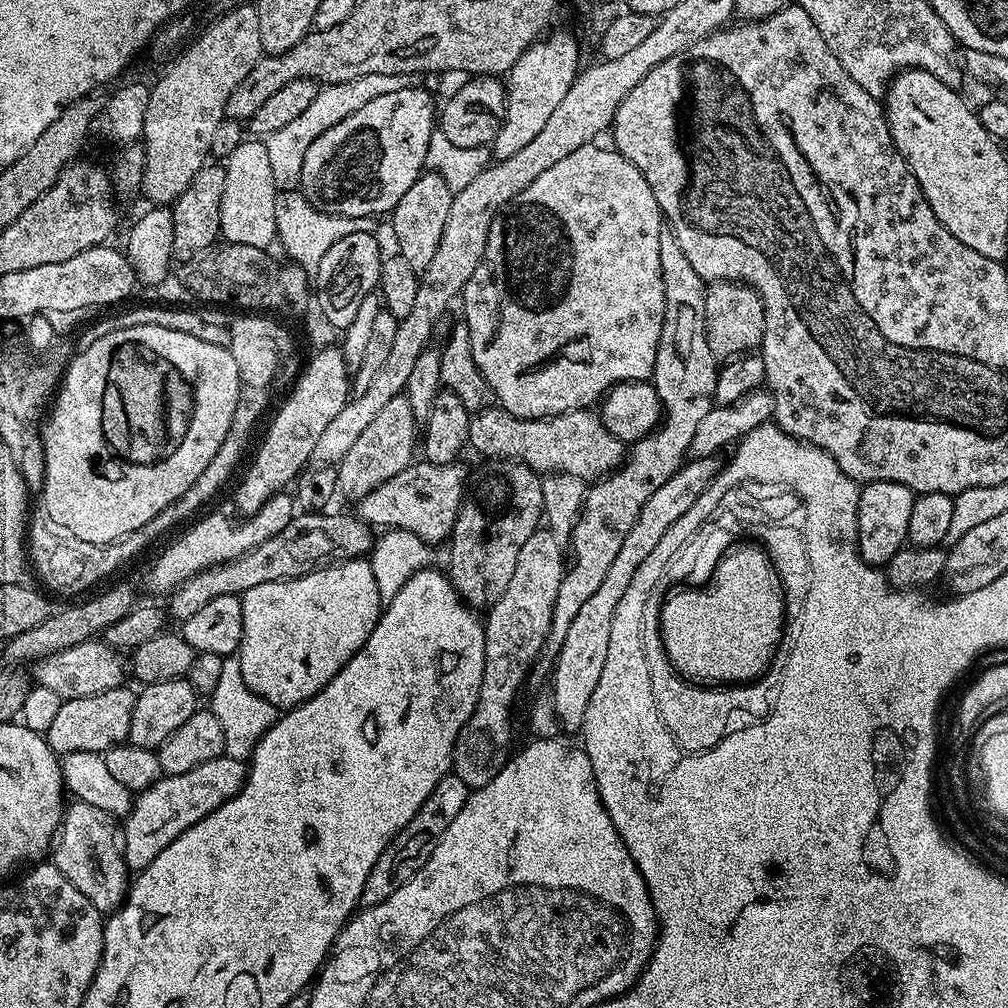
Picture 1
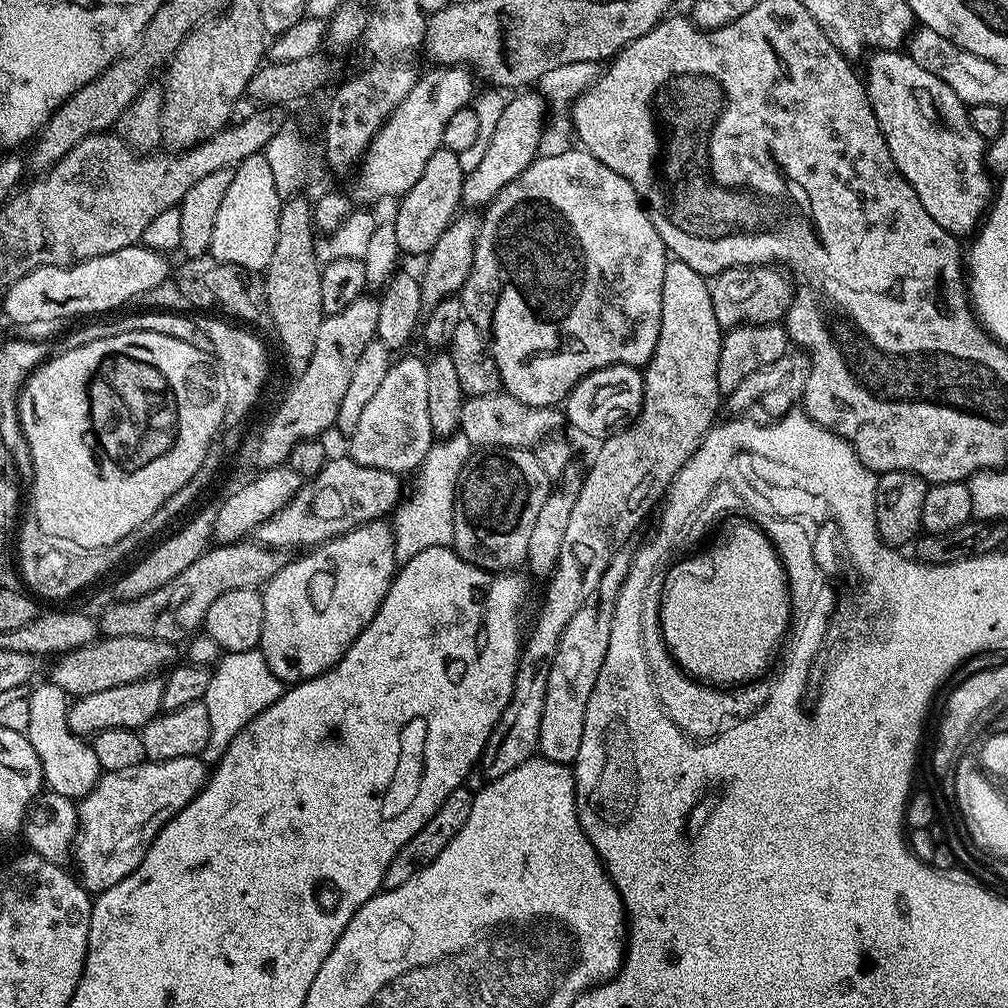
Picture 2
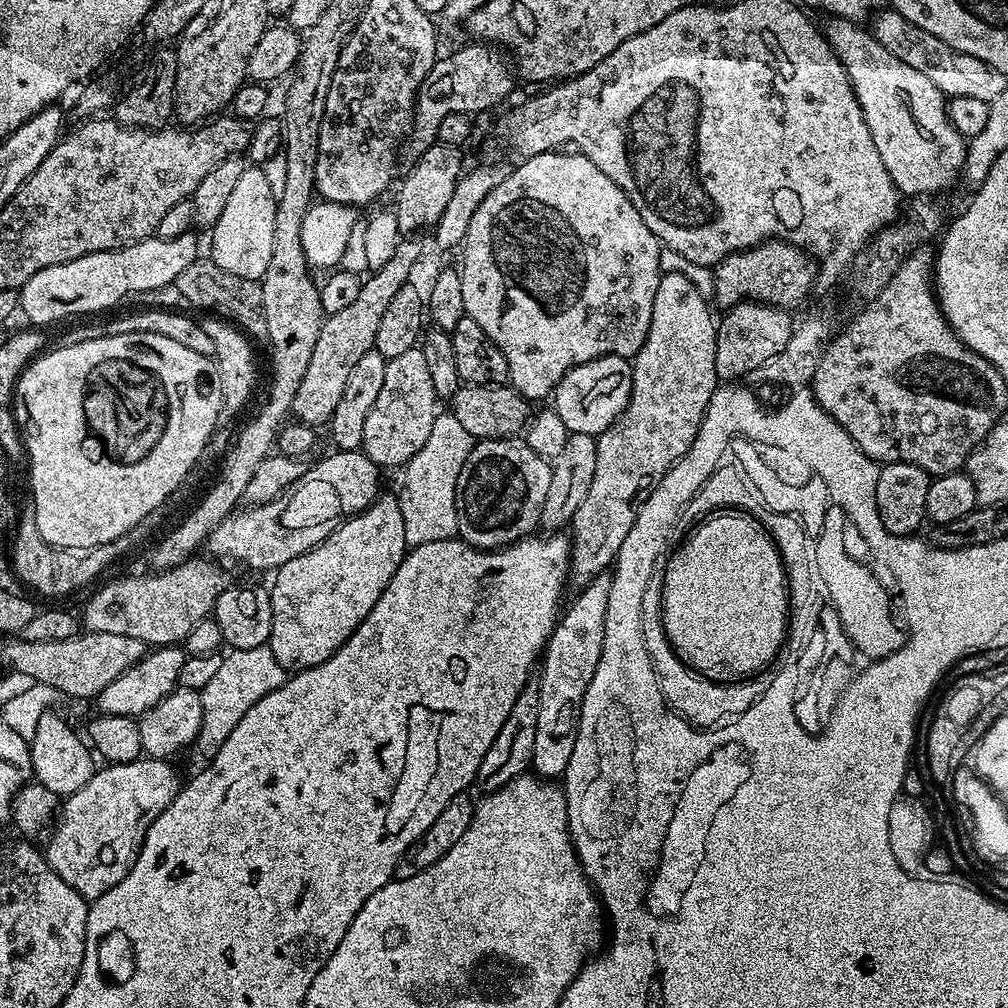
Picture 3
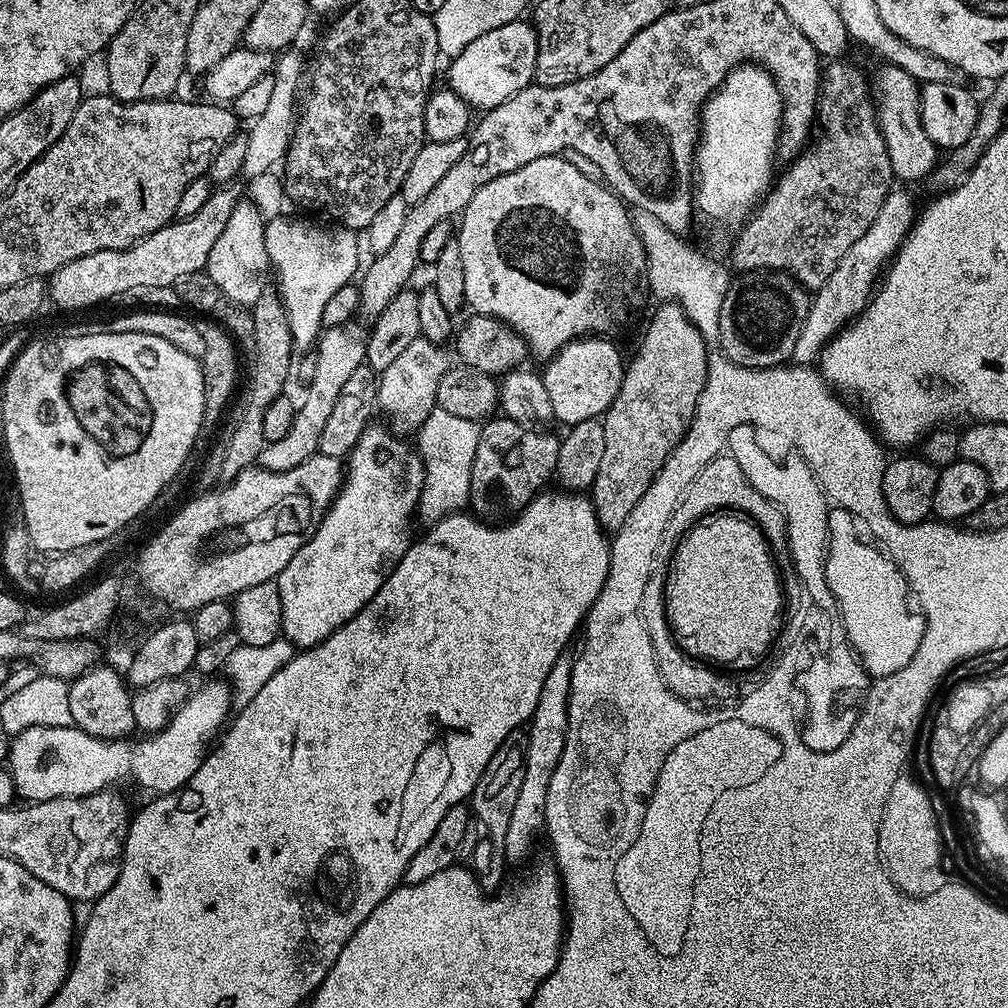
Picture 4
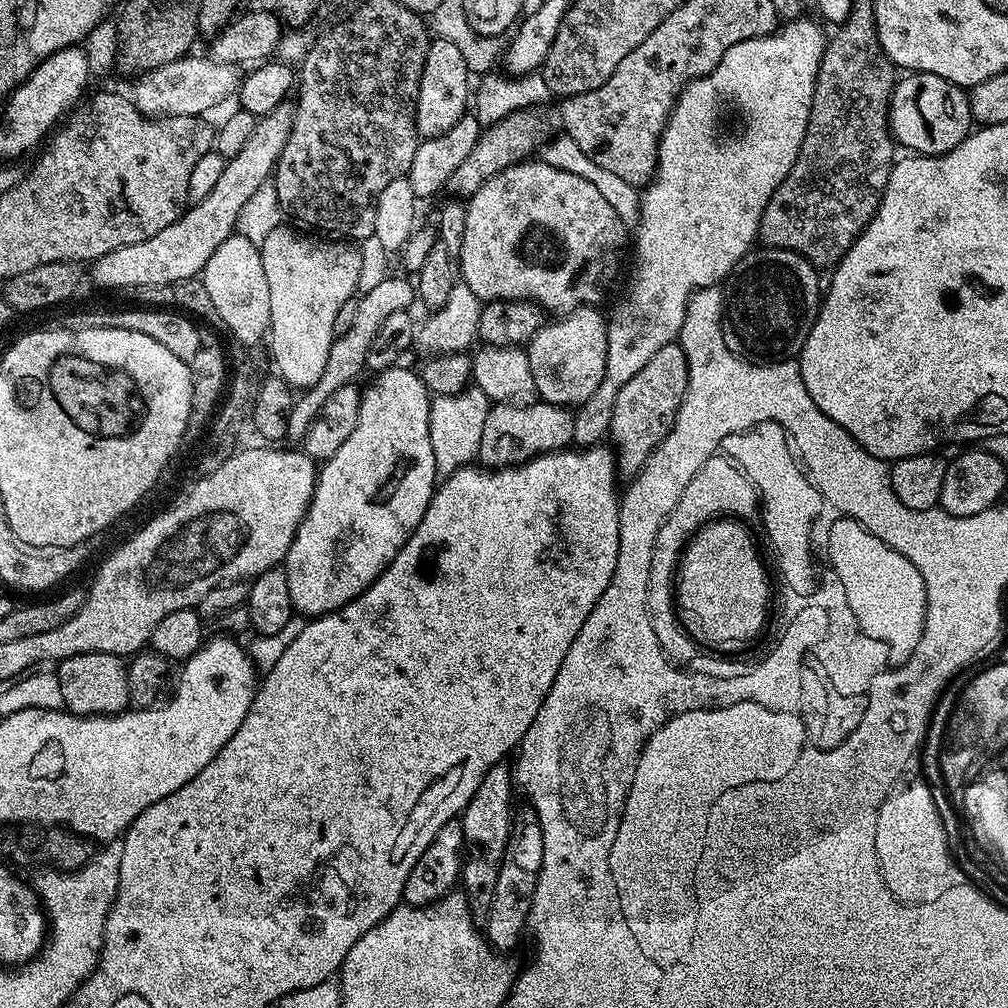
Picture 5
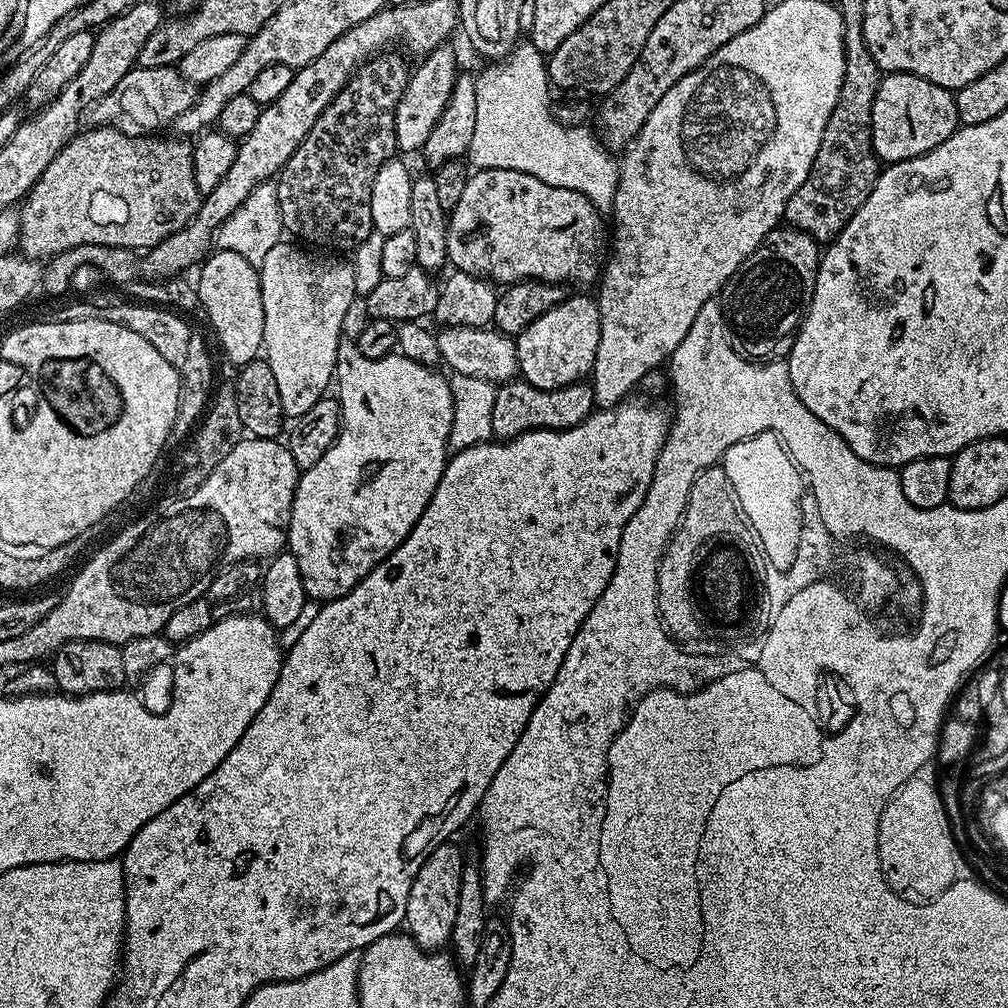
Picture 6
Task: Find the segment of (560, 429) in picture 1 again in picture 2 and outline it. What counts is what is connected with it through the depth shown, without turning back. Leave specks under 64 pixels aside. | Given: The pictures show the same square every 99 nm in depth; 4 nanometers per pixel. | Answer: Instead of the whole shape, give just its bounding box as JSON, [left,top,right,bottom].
[460,390,565,450]

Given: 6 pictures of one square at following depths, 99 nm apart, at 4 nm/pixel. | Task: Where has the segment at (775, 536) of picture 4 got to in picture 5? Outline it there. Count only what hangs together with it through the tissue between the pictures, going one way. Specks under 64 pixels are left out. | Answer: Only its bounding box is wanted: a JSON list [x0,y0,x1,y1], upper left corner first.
[646,454,762,666]

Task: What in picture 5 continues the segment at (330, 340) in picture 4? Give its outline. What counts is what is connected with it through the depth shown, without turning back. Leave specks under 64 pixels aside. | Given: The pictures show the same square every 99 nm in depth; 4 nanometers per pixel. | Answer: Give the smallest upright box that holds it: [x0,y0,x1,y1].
[287,275,416,441]

